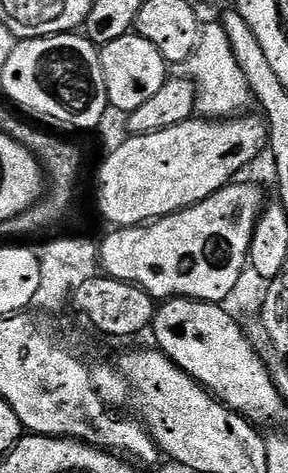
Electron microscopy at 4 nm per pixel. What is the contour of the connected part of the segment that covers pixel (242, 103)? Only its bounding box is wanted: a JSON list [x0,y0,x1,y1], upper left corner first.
[186,22,252,121]

